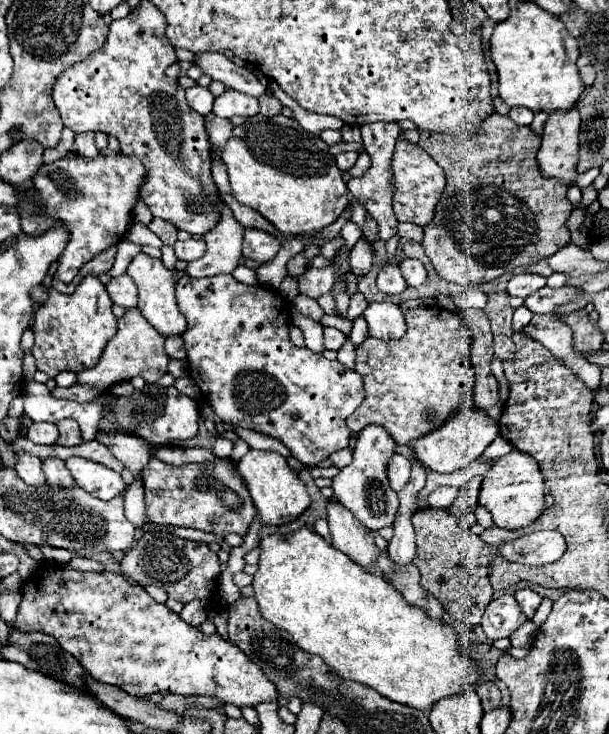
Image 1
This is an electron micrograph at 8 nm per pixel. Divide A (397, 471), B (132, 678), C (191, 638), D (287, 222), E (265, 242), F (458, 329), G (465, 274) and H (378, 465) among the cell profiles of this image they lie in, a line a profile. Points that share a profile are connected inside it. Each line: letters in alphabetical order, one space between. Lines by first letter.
A
B C
D
E
F
G
H

